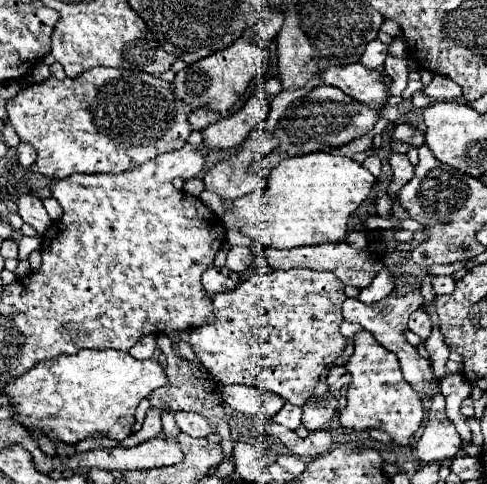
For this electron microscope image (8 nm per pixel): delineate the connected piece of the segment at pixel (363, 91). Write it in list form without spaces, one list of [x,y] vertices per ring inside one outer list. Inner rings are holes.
[[[361,63],[343,65],[343,67],[327,67],[319,75],[325,85],[339,87],[343,93],[347,93],[349,97],[369,107],[377,107],[385,103],[389,97],[389,91],[385,89],[381,81],[383,75],[379,75],[377,71],[369,67],[363,67]]]

